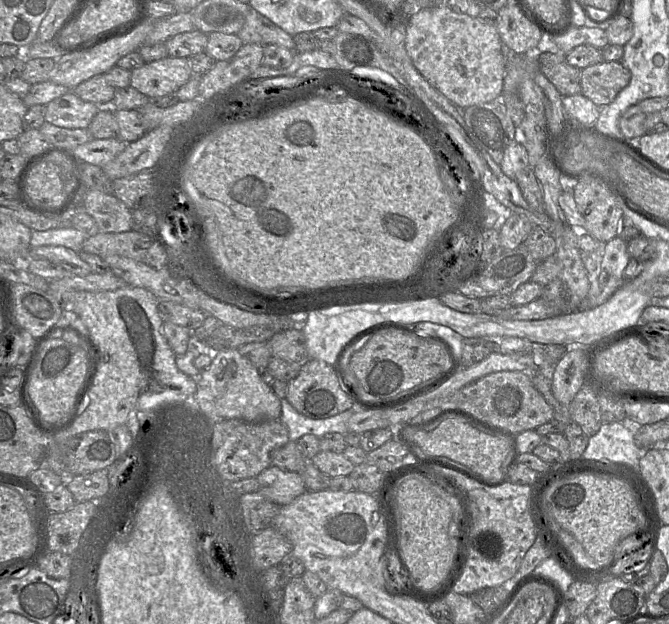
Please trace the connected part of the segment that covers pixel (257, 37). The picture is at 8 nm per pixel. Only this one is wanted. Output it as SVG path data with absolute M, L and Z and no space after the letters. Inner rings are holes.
M251 7L242 29L237 33L243 44L275 44L295 51L293 36Z

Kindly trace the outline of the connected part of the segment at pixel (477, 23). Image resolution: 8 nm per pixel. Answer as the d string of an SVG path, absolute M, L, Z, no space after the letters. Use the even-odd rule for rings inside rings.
M438 3L427 7L416 7L411 12L408 21L405 25L405 49L419 73L448 100L459 108L466 108L475 104L482 104L500 99L502 93L504 77L506 74L506 48L502 43L497 28L494 25L489 25L481 22L478 17L471 17L467 14L454 12L447 4Z

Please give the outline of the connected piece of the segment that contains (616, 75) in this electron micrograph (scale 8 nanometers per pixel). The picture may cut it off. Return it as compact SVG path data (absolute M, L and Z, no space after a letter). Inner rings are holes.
M602 61L581 69L581 94L598 107L610 104L631 79L620 61Z

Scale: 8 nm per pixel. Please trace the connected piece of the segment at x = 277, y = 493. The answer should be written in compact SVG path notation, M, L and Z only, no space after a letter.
M270 465L257 477L259 492L278 506L291 503L295 498L306 491L300 473L282 470Z

